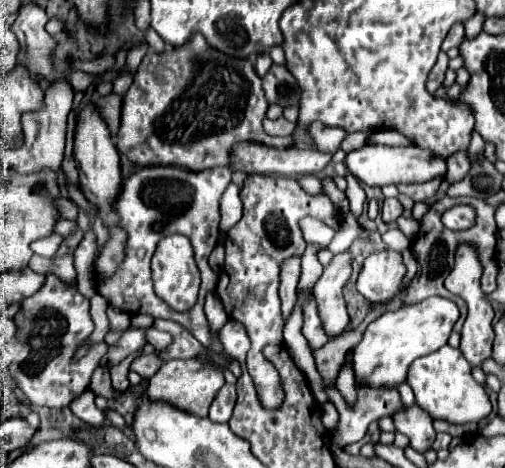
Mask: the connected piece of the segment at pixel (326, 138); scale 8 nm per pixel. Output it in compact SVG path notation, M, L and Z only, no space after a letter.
M314 122L310 124L310 134L316 142L316 148L322 152L336 152L342 144L342 140L348 136L346 130L338 130L338 128L330 128L322 122Z

